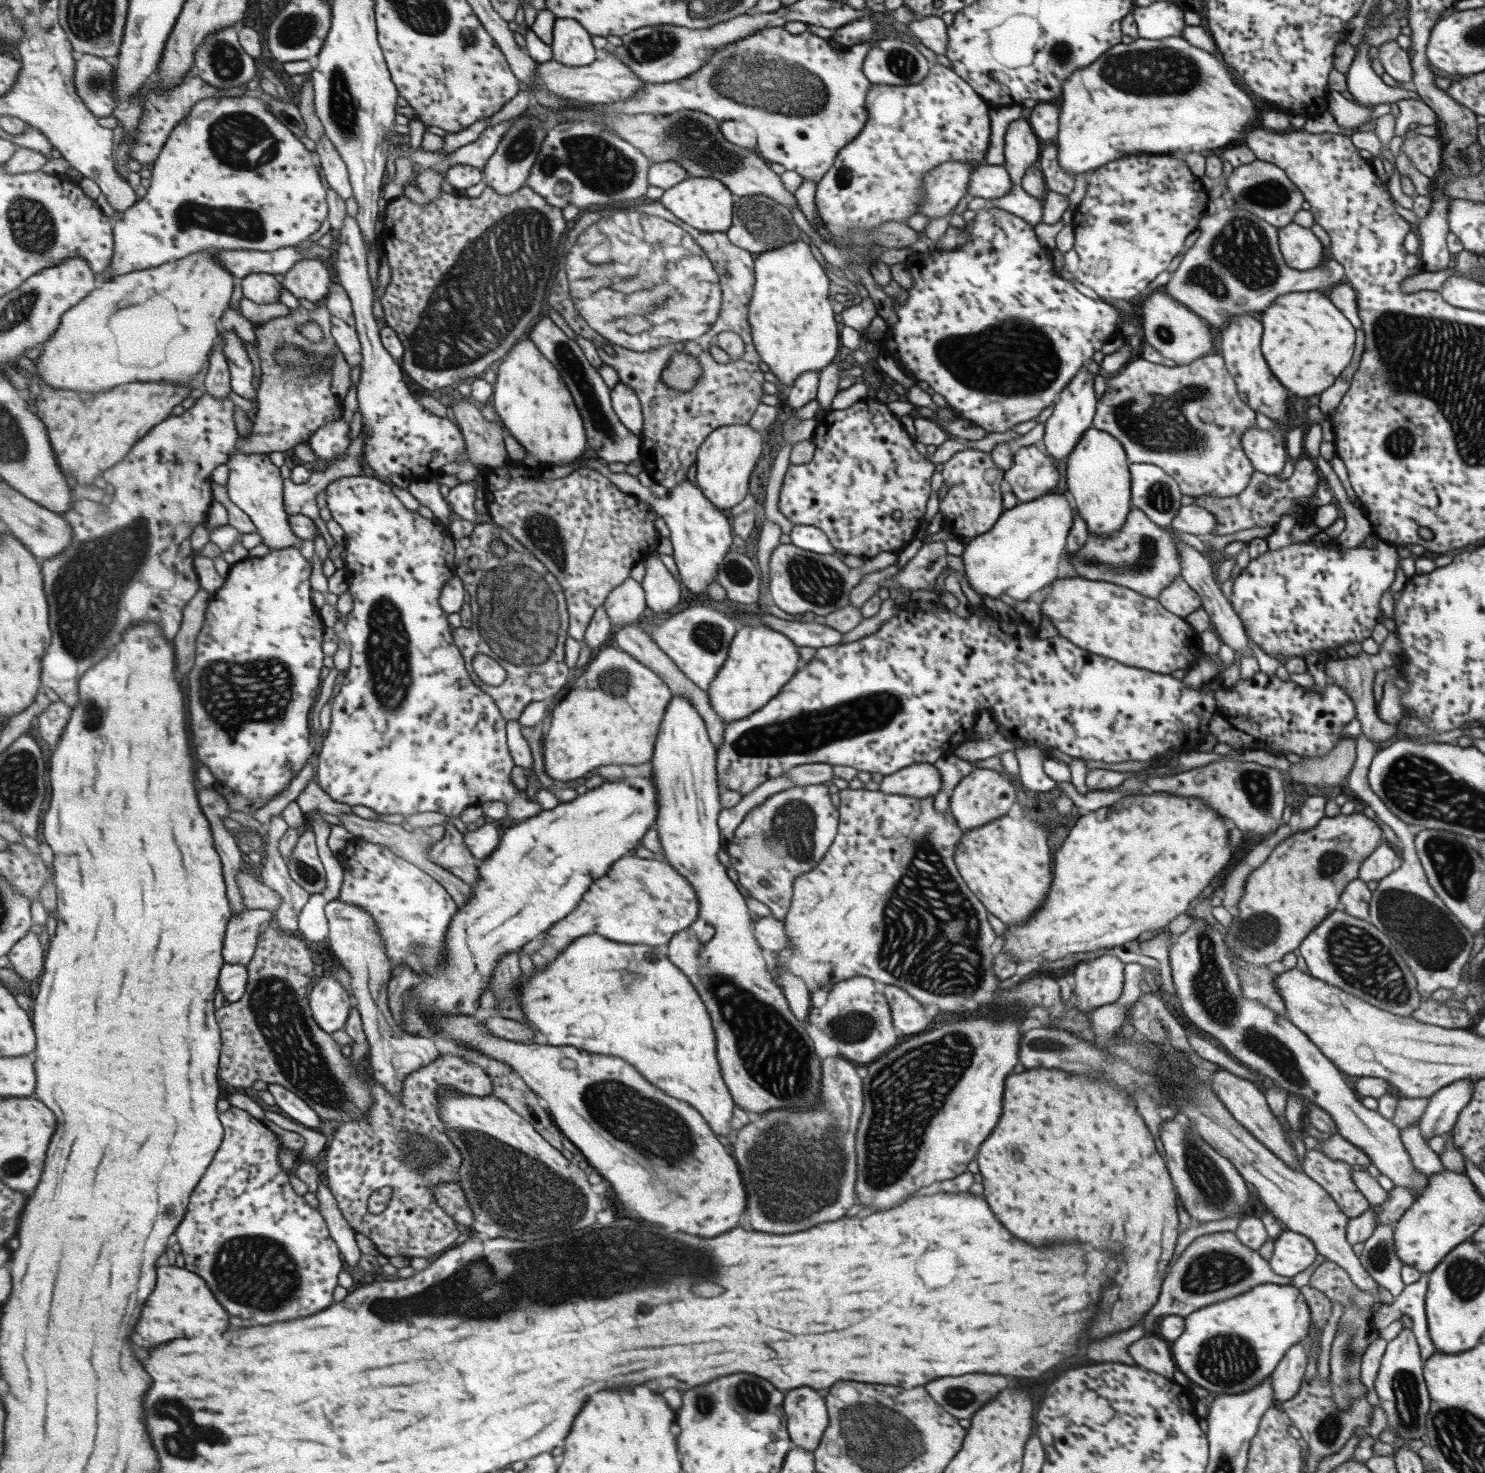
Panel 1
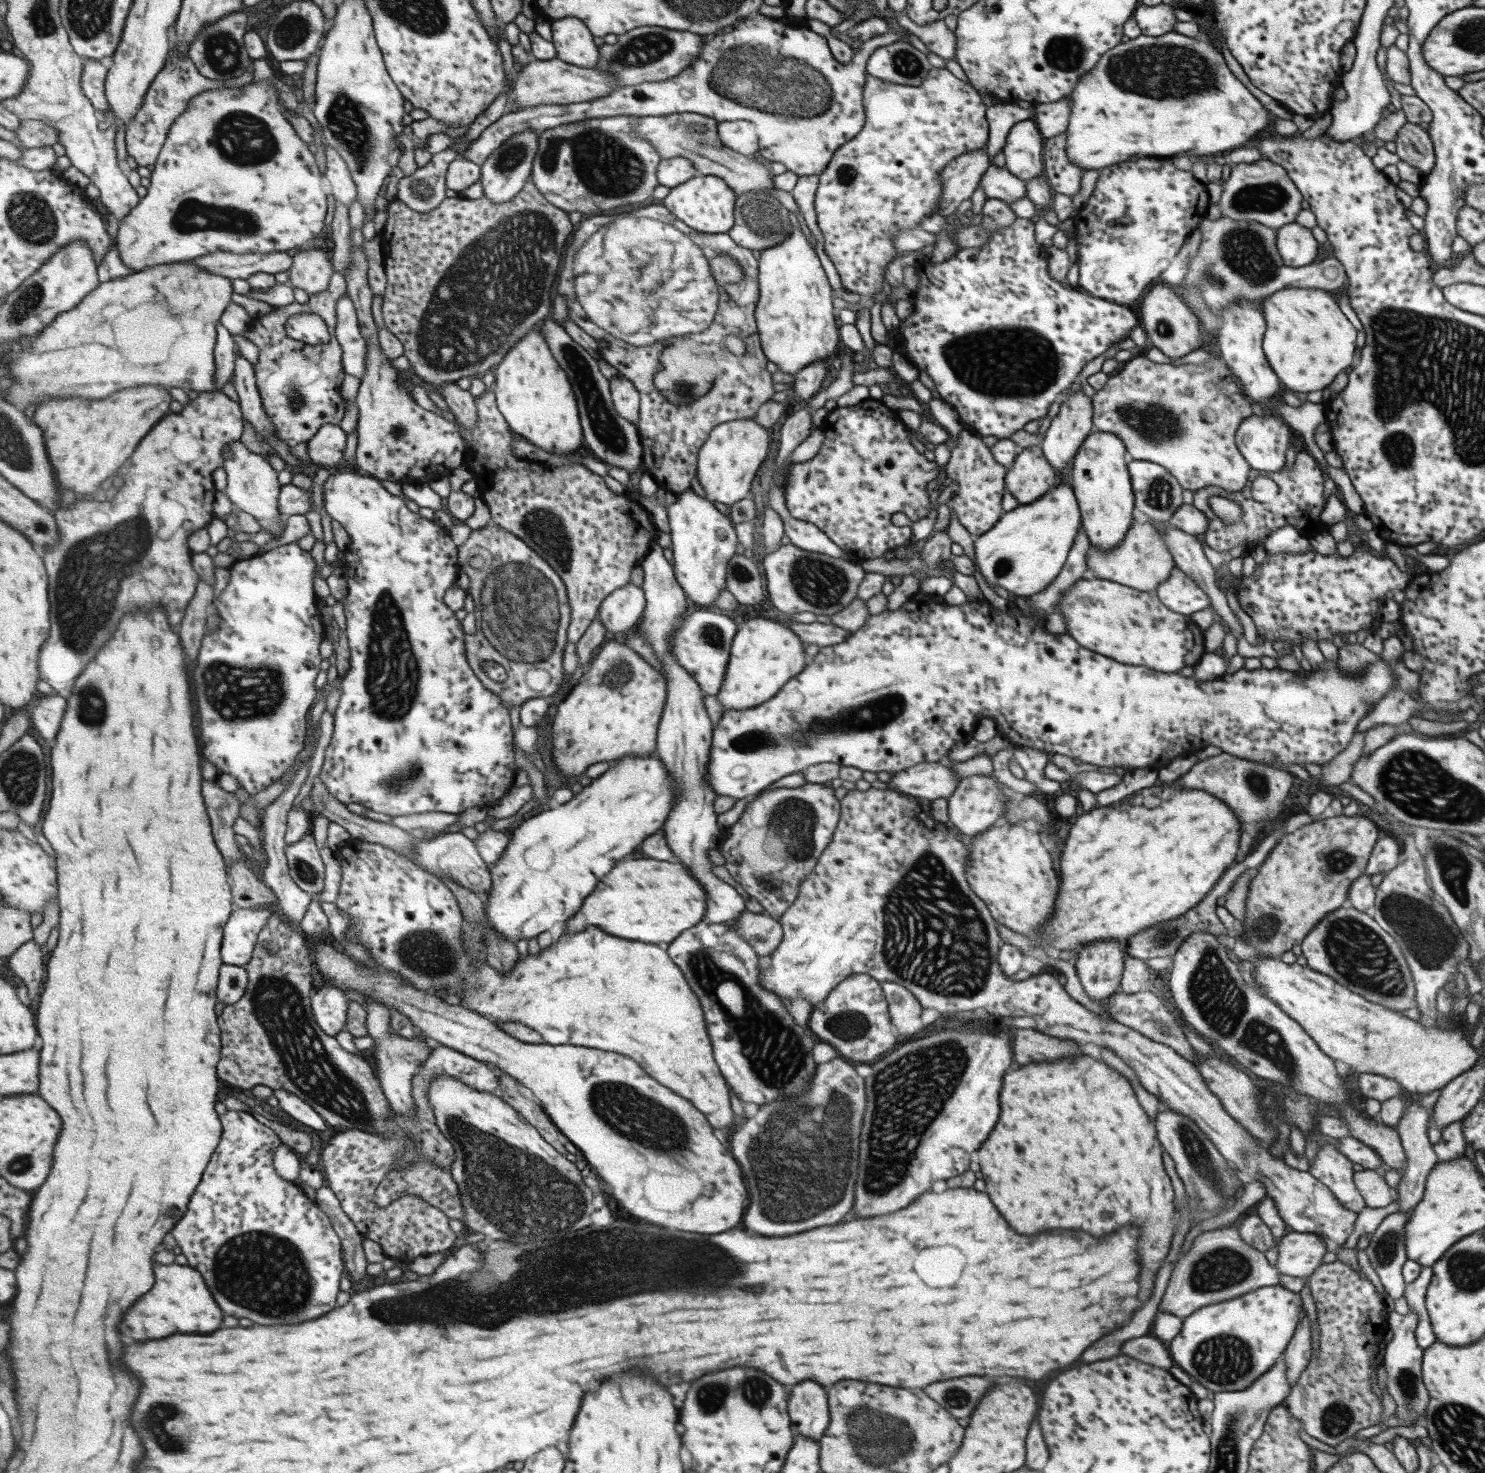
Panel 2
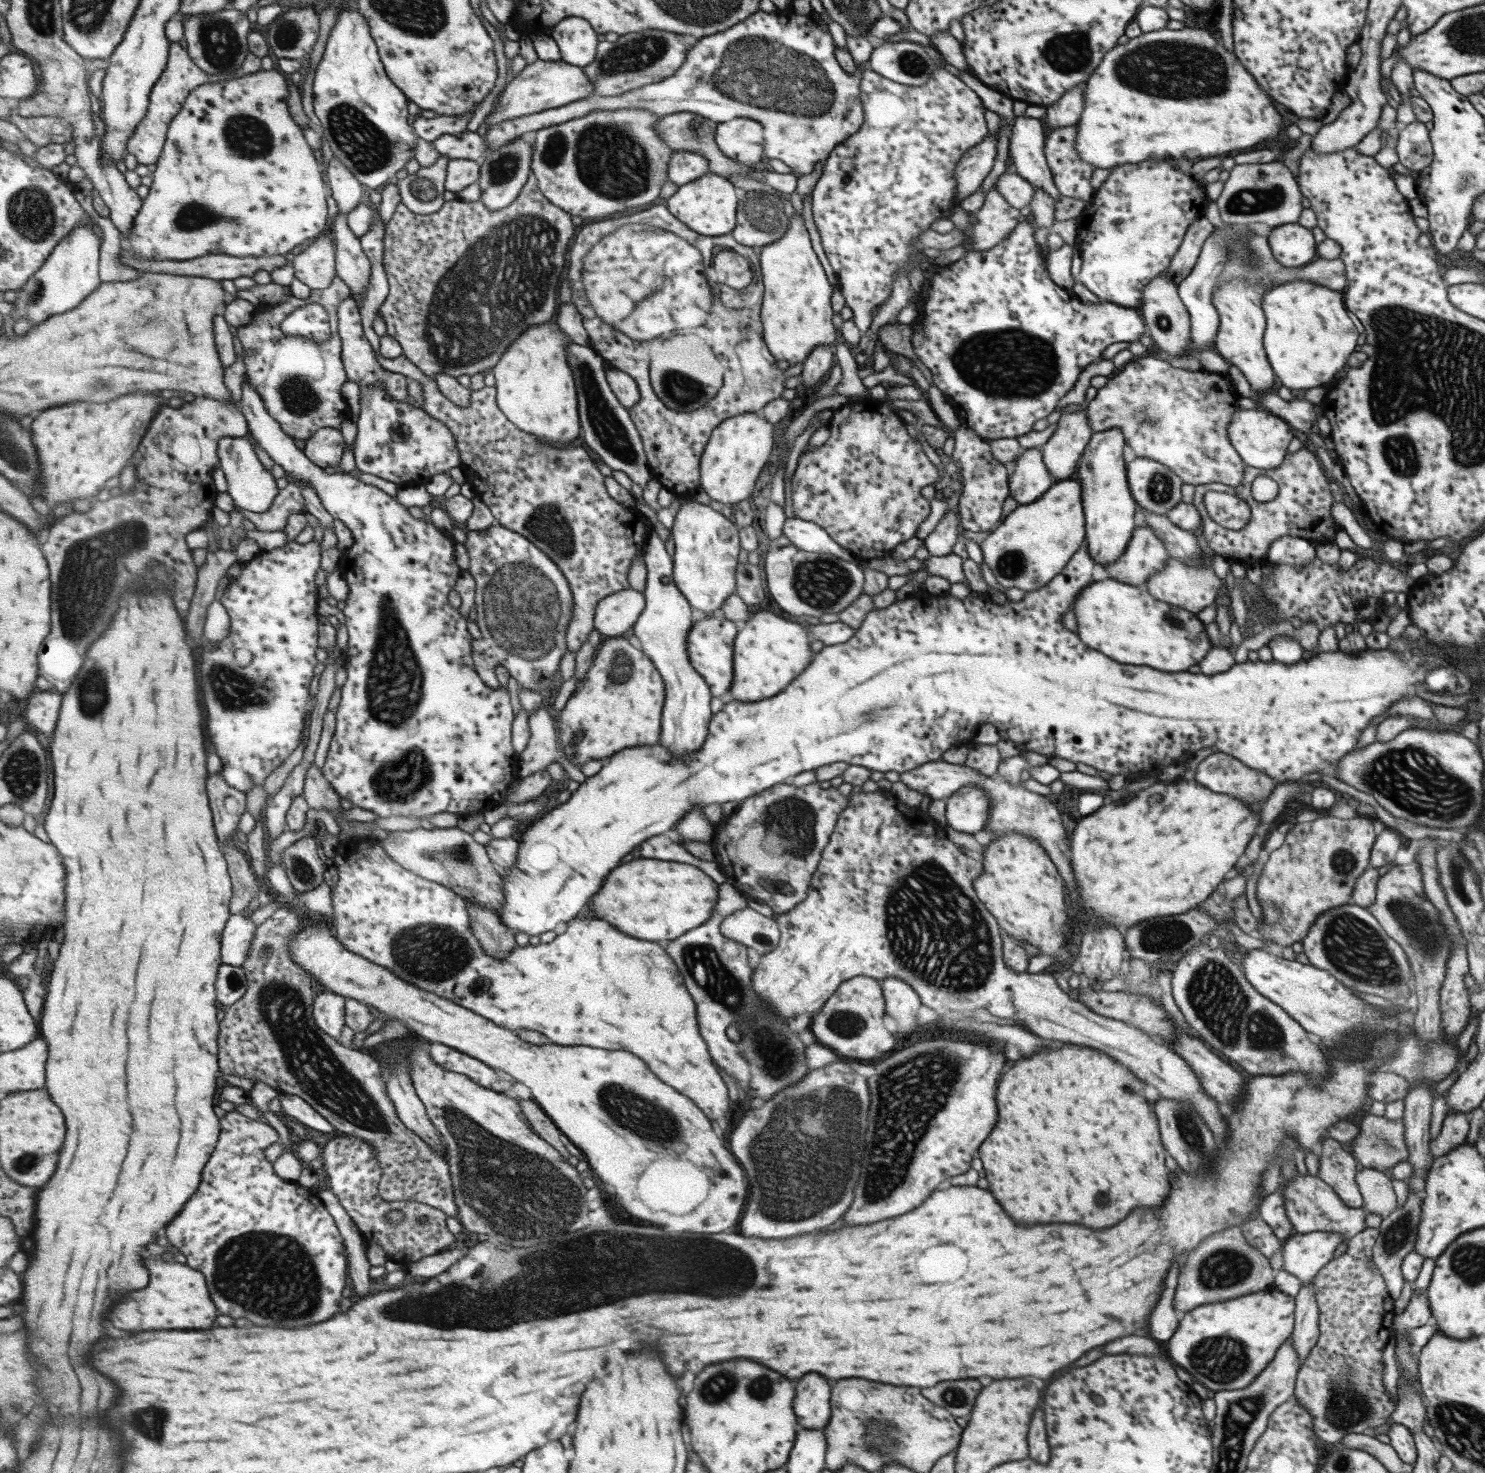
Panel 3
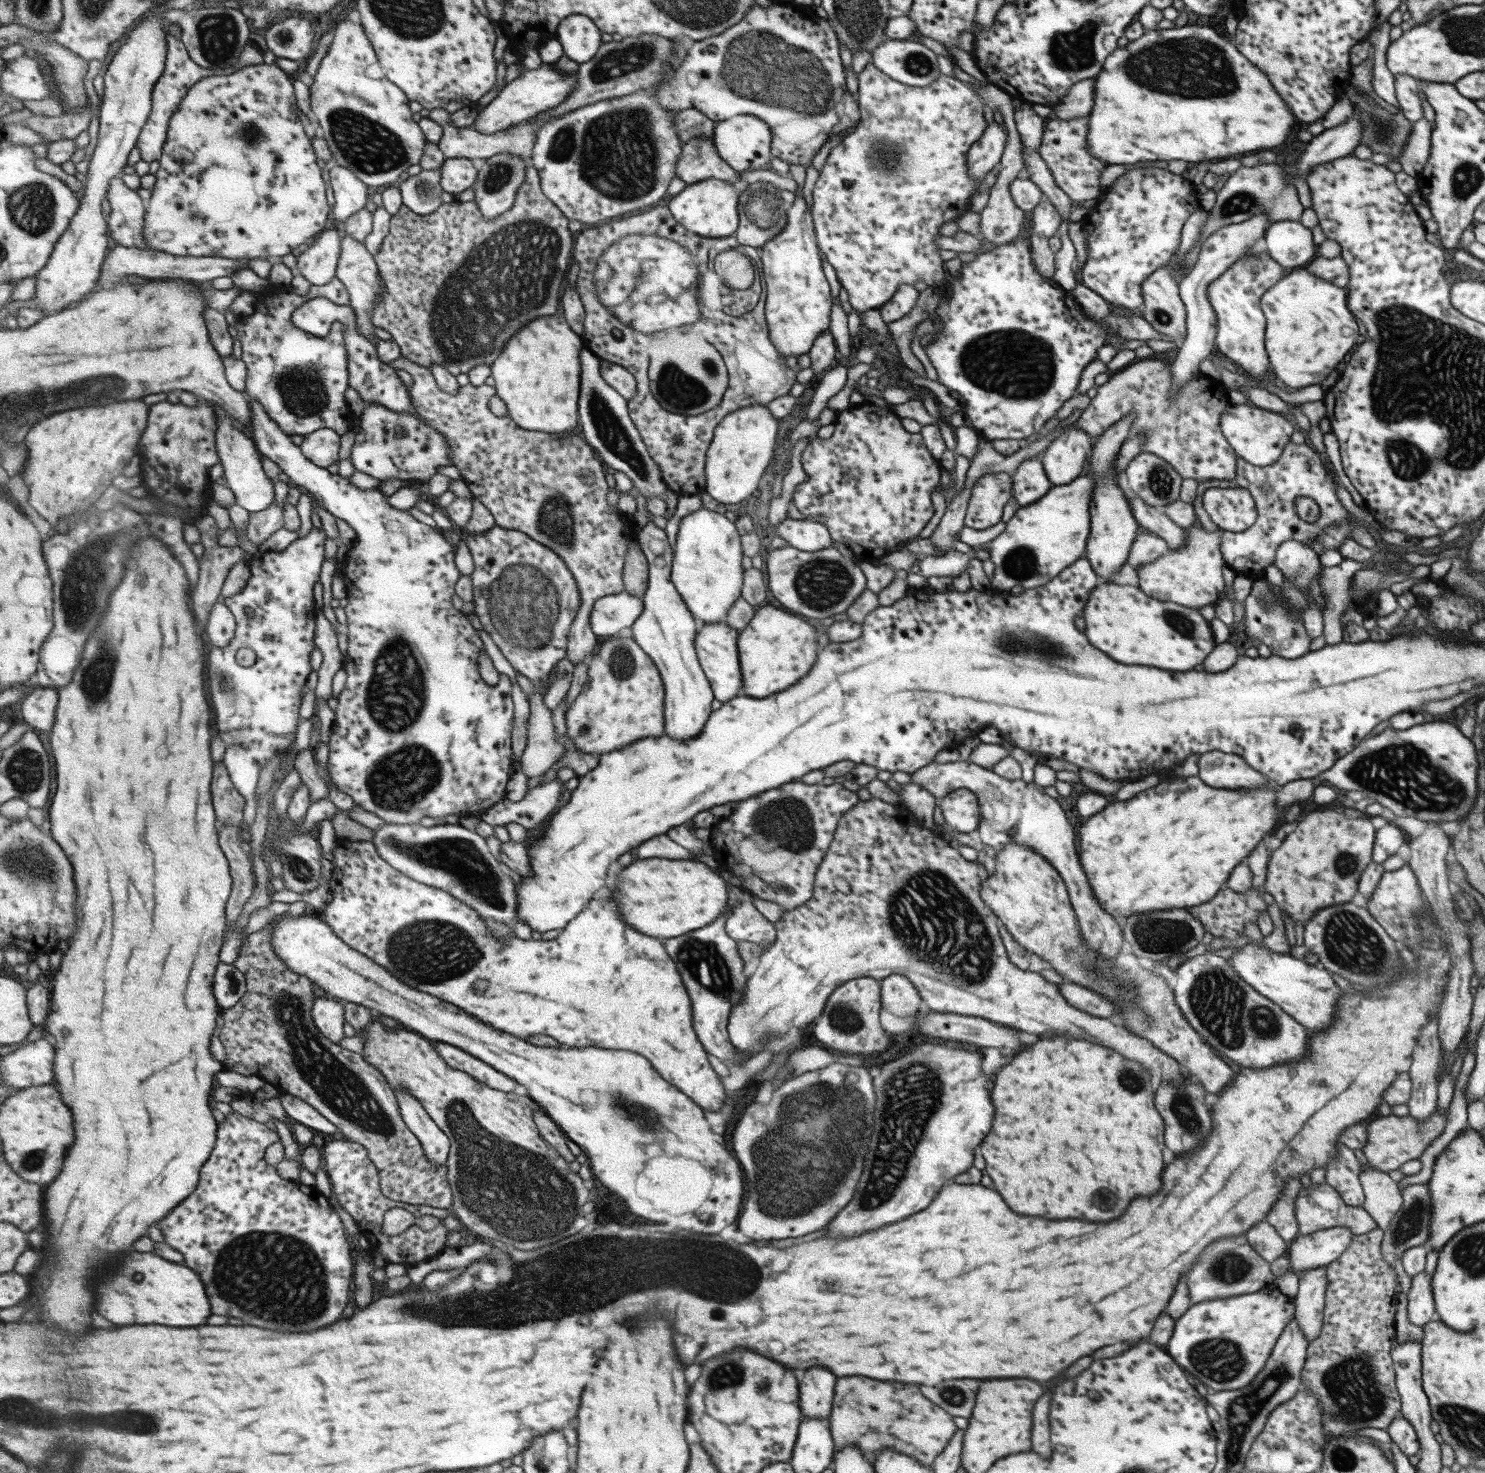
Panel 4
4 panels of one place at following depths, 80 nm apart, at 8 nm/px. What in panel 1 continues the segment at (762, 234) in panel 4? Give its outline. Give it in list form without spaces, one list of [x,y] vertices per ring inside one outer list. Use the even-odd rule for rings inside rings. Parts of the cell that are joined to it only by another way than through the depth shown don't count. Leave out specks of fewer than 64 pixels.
[[[732,191],[731,200],[731,228],[724,233],[731,244],[746,250],[747,252],[762,253],[766,250],[776,249],[799,239],[799,228],[793,223],[791,212],[768,196],[752,194],[745,197],[735,197]]]

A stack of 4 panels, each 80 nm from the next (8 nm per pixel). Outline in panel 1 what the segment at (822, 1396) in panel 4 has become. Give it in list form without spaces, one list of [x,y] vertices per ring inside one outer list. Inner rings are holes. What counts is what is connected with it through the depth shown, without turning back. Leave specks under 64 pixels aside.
[[[807,1386],[789,1390],[783,1398],[786,1429],[795,1447],[813,1452],[828,1425],[823,1398]]]

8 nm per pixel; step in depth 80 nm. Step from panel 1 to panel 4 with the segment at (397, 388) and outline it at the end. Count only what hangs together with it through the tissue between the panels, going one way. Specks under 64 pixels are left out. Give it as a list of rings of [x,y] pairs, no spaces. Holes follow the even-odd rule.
[[[369,402],[359,420],[360,431],[350,455],[356,471],[379,480],[429,481],[439,472],[439,466],[452,465],[448,440],[436,428],[425,425],[415,410],[395,412],[378,402]]]

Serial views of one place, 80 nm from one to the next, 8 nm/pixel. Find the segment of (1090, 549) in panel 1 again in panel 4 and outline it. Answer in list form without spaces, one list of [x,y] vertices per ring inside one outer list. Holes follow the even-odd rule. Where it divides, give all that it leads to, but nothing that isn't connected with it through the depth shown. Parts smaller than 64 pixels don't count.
[[[1144,531],[1134,538],[1124,564],[1130,564],[1137,570],[1141,565],[1149,564],[1169,550],[1167,543],[1157,535]]]

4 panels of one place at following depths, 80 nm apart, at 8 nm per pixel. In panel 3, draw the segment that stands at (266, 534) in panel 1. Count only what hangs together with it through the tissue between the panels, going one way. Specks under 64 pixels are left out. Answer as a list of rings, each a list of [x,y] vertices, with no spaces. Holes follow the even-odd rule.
[[[225,437],[218,441],[220,468],[227,480],[227,492],[243,511],[267,512],[280,490],[277,488],[277,478],[263,466],[259,456],[255,454],[254,441],[246,437]]]

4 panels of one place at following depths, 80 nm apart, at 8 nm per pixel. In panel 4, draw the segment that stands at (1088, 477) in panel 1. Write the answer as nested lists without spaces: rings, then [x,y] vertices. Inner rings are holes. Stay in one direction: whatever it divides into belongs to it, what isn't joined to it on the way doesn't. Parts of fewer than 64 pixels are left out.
[[[1133,415],[1125,416],[1121,422],[1106,428],[1099,439],[1092,445],[1089,472],[1086,475],[1094,478],[1092,499],[1089,501],[1090,529],[1086,540],[1084,556],[1089,561],[1093,572],[1101,576],[1105,582],[1111,582],[1109,578],[1120,571],[1120,567],[1126,562],[1128,552],[1137,532],[1137,521],[1131,514],[1126,496],[1117,486],[1117,481],[1112,470],[1112,464],[1122,442],[1129,436],[1129,427],[1133,423]]]

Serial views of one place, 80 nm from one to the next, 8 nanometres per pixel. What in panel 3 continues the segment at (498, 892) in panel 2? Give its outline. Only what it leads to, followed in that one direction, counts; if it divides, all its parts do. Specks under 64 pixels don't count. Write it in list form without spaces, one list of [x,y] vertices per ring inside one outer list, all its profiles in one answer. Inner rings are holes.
[[[1086,544],[1082,545],[1071,556],[1069,562],[1065,563],[1059,574],[1056,574],[1047,584],[1040,586],[1037,590],[1025,591],[1023,597],[1016,602],[1006,600],[1002,604],[996,604],[985,594],[970,592],[964,598],[957,599],[948,593],[931,595],[924,589],[903,600],[893,601],[886,608],[871,609],[866,615],[860,626],[854,630],[853,636],[849,640],[833,646],[824,646],[820,652],[813,654],[810,664],[805,670],[798,674],[794,681],[789,683],[781,693],[773,697],[757,702],[739,702],[727,700],[722,708],[712,714],[711,722],[708,725],[708,736],[697,754],[687,758],[685,762],[679,762],[673,758],[669,750],[661,742],[655,746],[643,745],[623,750],[615,754],[613,758],[605,760],[604,767],[594,776],[586,777],[578,789],[573,792],[570,798],[563,804],[555,807],[552,811],[543,815],[539,820],[529,824],[520,842],[520,853],[518,863],[511,868],[501,870],[505,881],[505,904],[498,910],[497,914],[503,922],[514,932],[524,932],[529,936],[541,934],[555,930],[563,922],[570,923],[575,917],[579,917],[587,909],[593,896],[600,892],[605,878],[615,870],[621,860],[631,854],[637,846],[644,844],[646,840],[659,836],[663,833],[673,834],[677,826],[677,821],[688,813],[694,806],[707,806],[708,804],[721,804],[721,802],[742,801],[746,798],[755,796],[763,790],[776,785],[785,783],[800,772],[813,771],[820,766],[829,765],[833,762],[845,762],[845,764],[864,766],[870,771],[903,773],[913,770],[925,762],[940,761],[941,756],[951,747],[961,746],[962,744],[972,743],[977,729],[981,724],[992,724],[1001,733],[1003,739],[1012,740],[1018,752],[1035,752],[1045,758],[1057,757],[1071,761],[1076,765],[1084,764],[1092,766],[1095,770],[1107,772],[1107,774],[1123,774],[1126,778],[1142,778],[1150,776],[1154,770],[1161,766],[1175,764],[1185,764],[1191,755],[1202,748],[1211,747],[1214,751],[1227,754],[1239,760],[1245,766],[1260,770],[1270,776],[1276,782],[1282,780],[1299,780],[1299,778],[1311,774],[1311,772],[1326,772],[1351,751],[1357,744],[1359,735],[1364,728],[1372,721],[1372,718],[1379,716],[1381,710],[1385,712],[1397,698],[1413,696],[1417,690],[1441,692],[1443,695],[1451,695],[1451,692],[1458,684],[1453,675],[1455,668],[1467,669],[1466,666],[1455,664],[1449,656],[1443,652],[1439,653],[1445,659],[1447,666],[1438,667],[1417,666],[1419,654],[1401,652],[1401,641],[1399,648],[1395,652],[1391,650],[1361,650],[1357,654],[1341,654],[1339,649],[1335,652],[1318,652],[1317,656],[1311,656],[1309,660],[1299,660],[1295,664],[1281,664],[1281,662],[1241,662],[1241,664],[1231,665],[1225,672],[1205,676],[1205,674],[1189,674],[1189,672],[1177,672],[1177,674],[1165,674],[1159,670],[1151,670],[1149,666],[1127,666],[1127,664],[1117,664],[1105,658],[1103,654],[1089,650],[1077,635],[1065,626],[1061,626],[1061,617],[1067,610],[1072,608],[1074,598],[1081,592],[1084,586],[1092,582],[1091,568],[1094,562],[1088,555]]]

